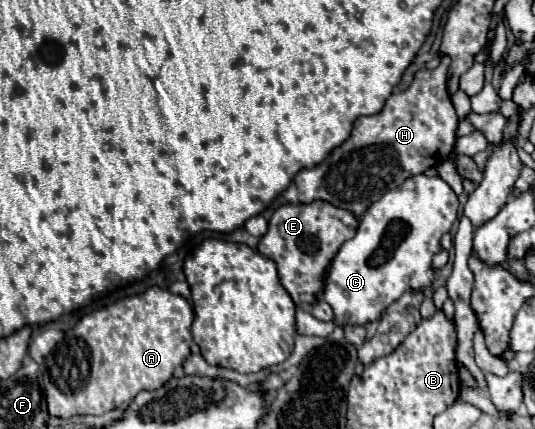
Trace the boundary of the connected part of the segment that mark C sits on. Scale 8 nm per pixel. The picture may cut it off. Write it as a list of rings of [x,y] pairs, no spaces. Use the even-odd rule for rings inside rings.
[[[424,173],[406,179],[400,187],[384,193],[360,219],[360,227],[356,235],[346,241],[338,255],[332,259],[328,269],[328,279],[324,285],[324,299],[330,303],[334,311],[334,321],[344,325],[366,325],[374,319],[380,319],[388,305],[402,297],[408,289],[428,289],[434,279],[434,271],[430,269],[432,257],[440,251],[440,239],[448,233],[458,219],[458,197],[442,181],[438,175],[428,177]]]

